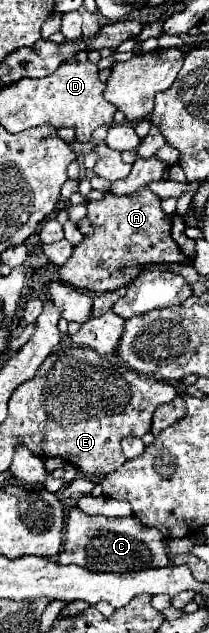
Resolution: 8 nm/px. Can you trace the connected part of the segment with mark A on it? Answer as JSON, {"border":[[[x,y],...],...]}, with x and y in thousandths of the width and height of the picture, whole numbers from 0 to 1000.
{"border":[[[679,297],[679,303],[651,303],[641,310],[555,310],[517,303],[488,316],[421,319],[411,329],[421,329],[411,344],[373,351],[373,363],[402,370],[402,379],[373,389],[354,389],[344,408],[306,417],[306,423],[287,420],[278,439],[297,445],[325,445],[354,455],[411,455],[478,464],[622,449],[622,442],[641,442],[641,436],[660,436],[689,427],[689,420],[823,417],[823,414],[909,417],[909,408],[871,401],[852,385],[813,373],[823,341],[766,329],[766,313],[727,306],[708,297]]]}

